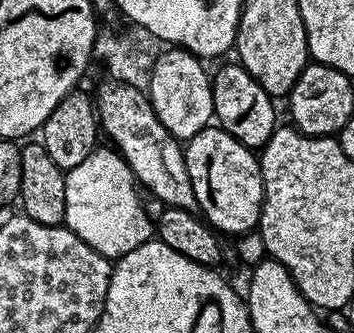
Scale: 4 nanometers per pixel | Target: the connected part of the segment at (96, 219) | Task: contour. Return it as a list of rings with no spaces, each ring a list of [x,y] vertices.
[[[107,148],[93,149],[86,159],[82,159],[82,163],[78,163],[78,167],[65,172],[64,225],[103,257],[119,259],[134,251],[134,247],[142,247],[142,243],[153,240],[154,221],[144,210],[141,190],[132,169],[115,148]]]

